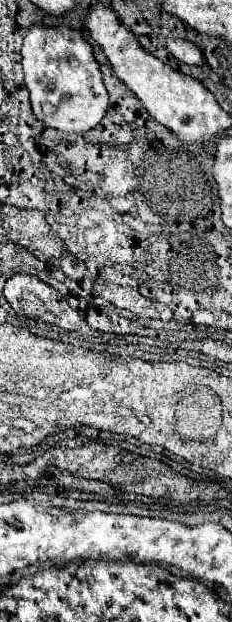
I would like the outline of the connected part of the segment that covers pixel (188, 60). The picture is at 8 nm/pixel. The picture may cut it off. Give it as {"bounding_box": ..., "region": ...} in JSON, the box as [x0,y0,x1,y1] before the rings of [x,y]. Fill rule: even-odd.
{"bounding_box":[166,39,204,65],"region":[[[186,39],[166,41],[166,49],[172,57],[176,57],[178,61],[182,61],[186,65],[202,65],[204,63],[204,51]]]}

